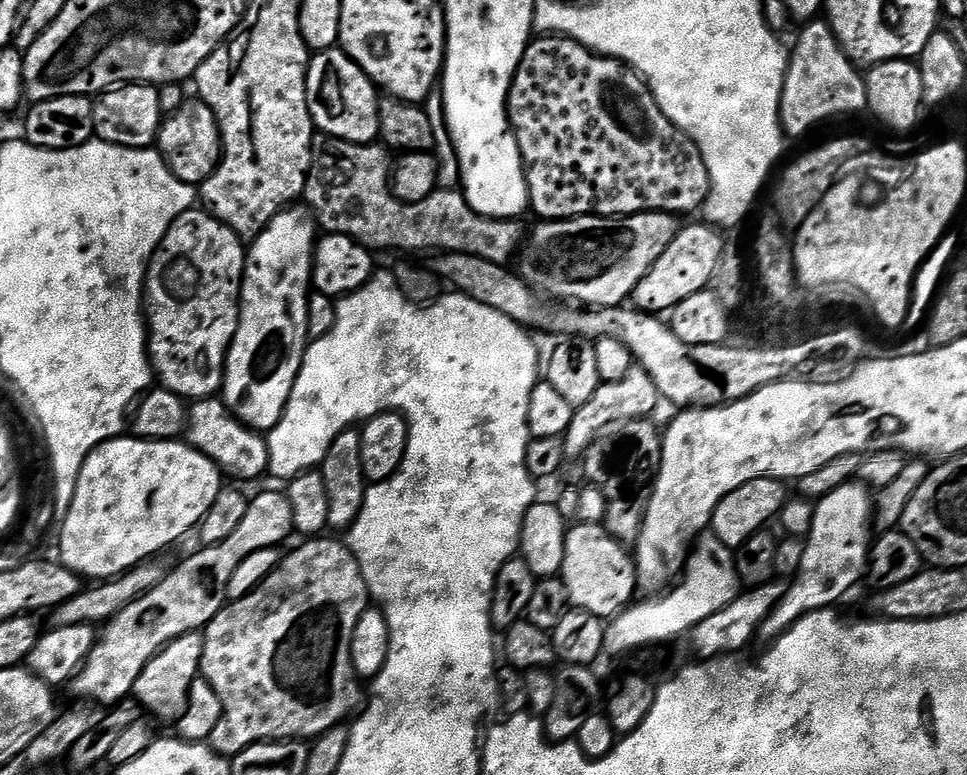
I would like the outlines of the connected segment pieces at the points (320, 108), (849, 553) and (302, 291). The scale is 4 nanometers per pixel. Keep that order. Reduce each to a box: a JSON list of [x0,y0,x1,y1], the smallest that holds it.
[[306,46,381,144],[759,482,874,642],[222,206,318,434]]

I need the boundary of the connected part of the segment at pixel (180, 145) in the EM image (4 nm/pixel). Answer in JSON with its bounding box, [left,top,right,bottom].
[158,98,222,186]

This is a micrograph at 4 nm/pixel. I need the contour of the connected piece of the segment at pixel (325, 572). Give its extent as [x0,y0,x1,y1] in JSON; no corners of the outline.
[200,538,370,758]

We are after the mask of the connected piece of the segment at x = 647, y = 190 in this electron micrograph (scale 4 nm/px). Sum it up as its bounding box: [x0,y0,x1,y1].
[508,34,712,221]

